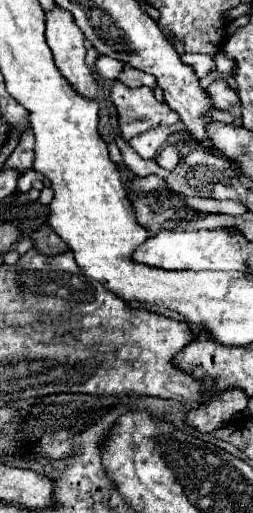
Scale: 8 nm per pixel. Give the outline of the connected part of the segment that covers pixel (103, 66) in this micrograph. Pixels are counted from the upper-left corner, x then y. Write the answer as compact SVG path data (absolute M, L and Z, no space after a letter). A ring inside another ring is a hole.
M99 56L97 62L95 62L93 72L99 74L103 80L115 80L115 78L119 76L121 68L123 68L123 64L121 64L119 60L115 60L115 58L107 58L107 56Z

